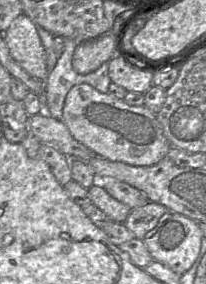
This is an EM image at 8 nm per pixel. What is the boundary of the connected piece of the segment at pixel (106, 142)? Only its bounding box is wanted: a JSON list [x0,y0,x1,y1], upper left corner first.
[60,83,171,166]

